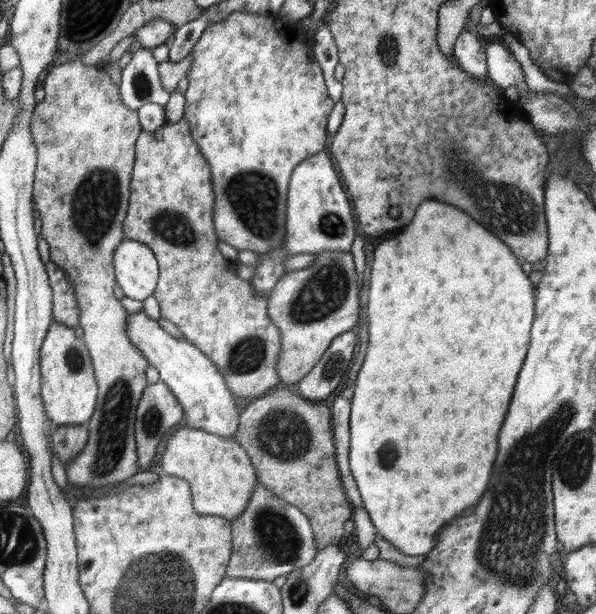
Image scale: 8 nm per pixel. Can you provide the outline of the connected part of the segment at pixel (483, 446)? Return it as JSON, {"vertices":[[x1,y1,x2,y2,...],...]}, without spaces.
{"vertices":[[424,200,416,209,413,220,402,229,402,234,378,244,378,248,374,248,374,254,370,256,372,257,372,278,370,278,370,302,366,306,370,344,368,344,362,370,358,372,354,400,351,402,349,467,360,491,363,508,369,514,377,534,393,544,402,554,425,556,437,543,436,538,440,528,448,524,450,520,458,518,462,510,474,506,478,502,478,496,484,494,490,482,492,466,496,460,498,430,508,412,514,384,529,349,530,329,535,315,534,286,530,277,522,271,520,260,514,256,513,252,510,252,507,244,494,234,490,234,480,224,476,224,476,220,470,220,470,216,466,216,458,208,450,204,442,204,437,200,428,200,428,202]]}

